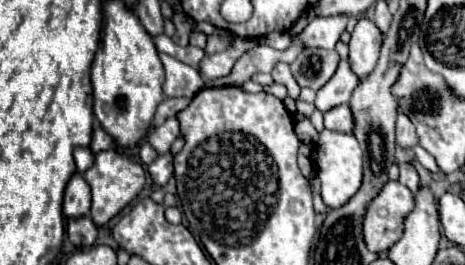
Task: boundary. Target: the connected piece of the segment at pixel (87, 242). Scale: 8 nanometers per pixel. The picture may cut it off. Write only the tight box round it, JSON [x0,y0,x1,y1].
[68,216,96,248]

